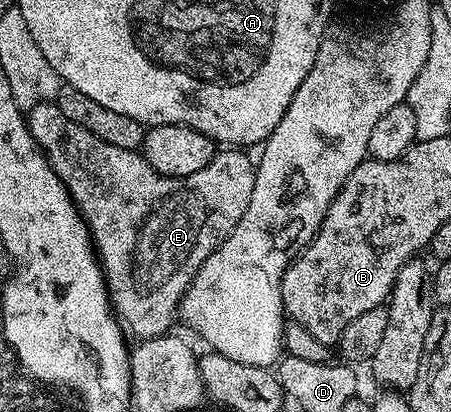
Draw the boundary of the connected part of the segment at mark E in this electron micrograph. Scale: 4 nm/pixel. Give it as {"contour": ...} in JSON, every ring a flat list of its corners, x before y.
{"contour":[[43,102,27,111,26,121,40,151,56,169,56,175,68,189,92,234,92,244,108,285,108,297,112,299,121,330,129,339,163,338,173,329,172,321,177,321,180,302,200,265,234,232,238,220,246,216,256,179,253,159,248,159,243,149,224,148,206,168,198,168,198,172,190,176,161,178,157,170,150,168,143,153,114,148,114,144,98,140,98,136,74,124,74,120,66,120,55,102]]}

